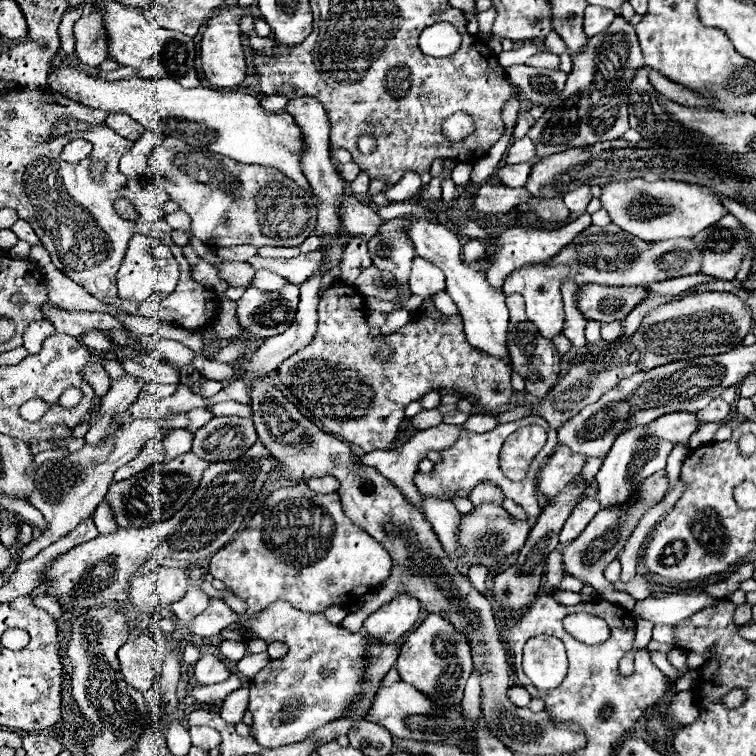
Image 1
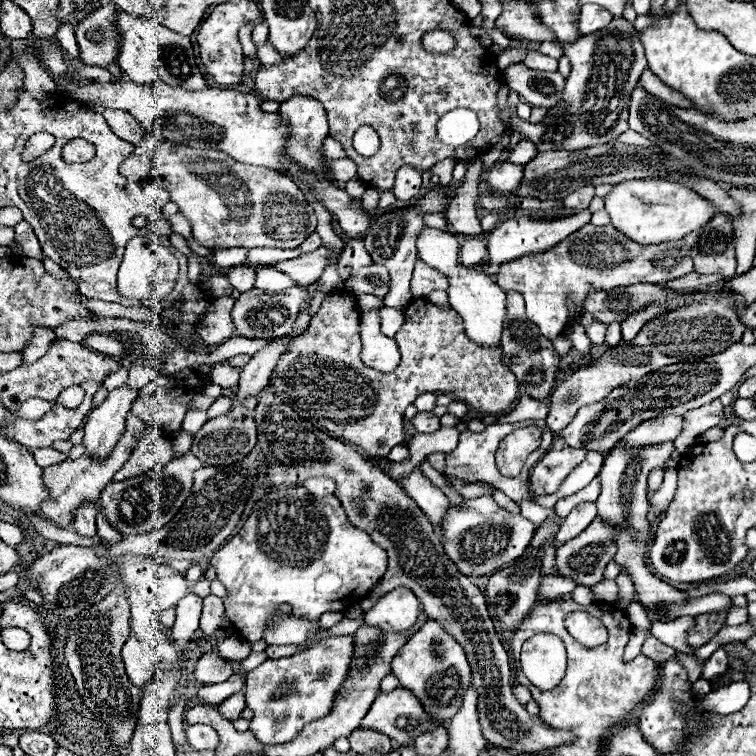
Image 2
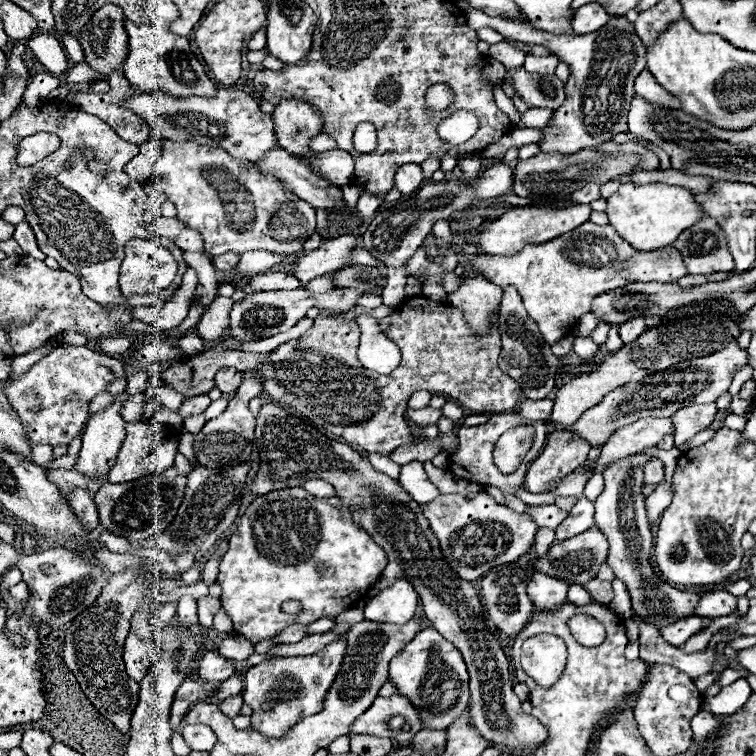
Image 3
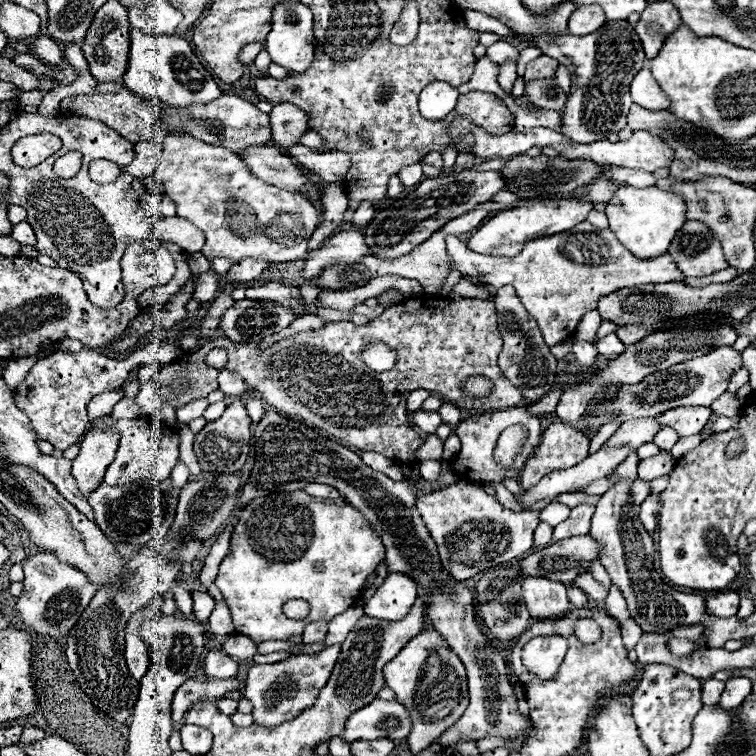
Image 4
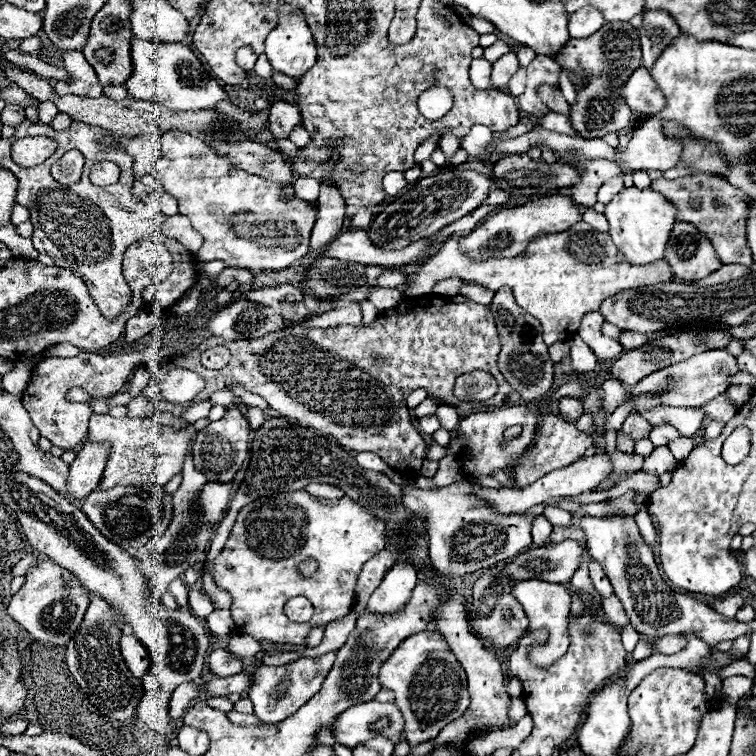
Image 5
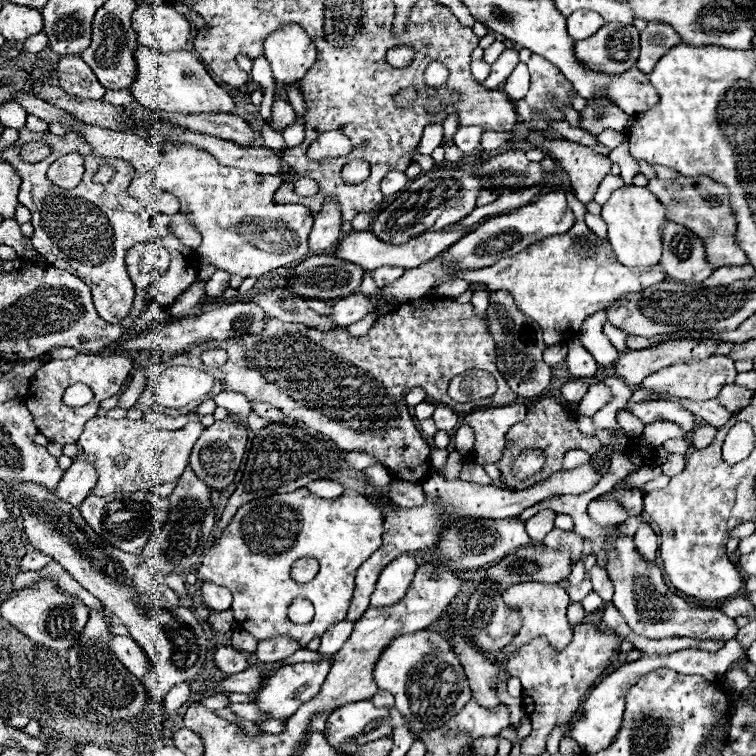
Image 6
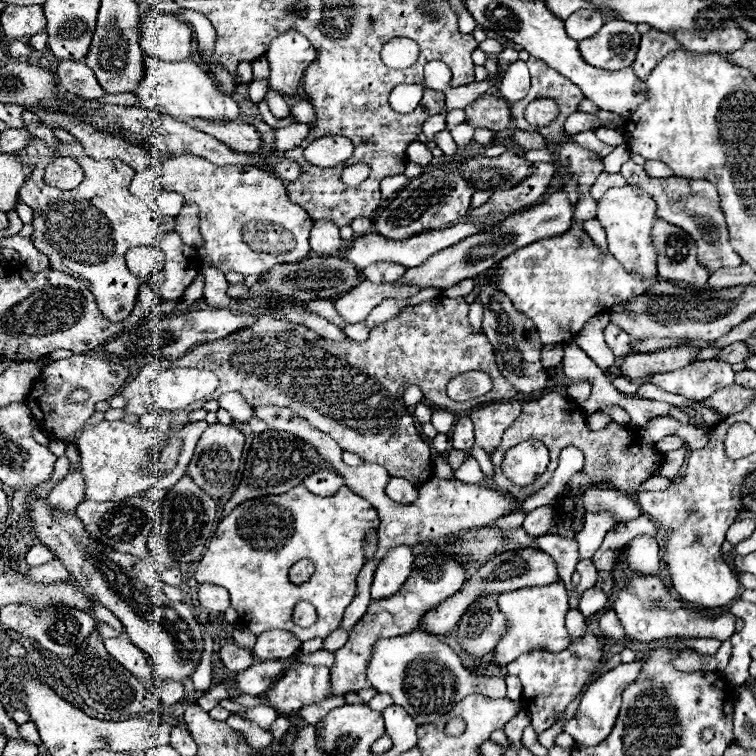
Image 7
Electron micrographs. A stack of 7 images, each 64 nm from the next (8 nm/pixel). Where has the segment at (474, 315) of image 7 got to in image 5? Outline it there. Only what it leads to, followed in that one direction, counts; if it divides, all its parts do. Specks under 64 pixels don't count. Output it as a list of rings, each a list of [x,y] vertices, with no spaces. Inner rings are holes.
[[[464,282],[464,284],[460,286],[460,296],[470,298],[470,300],[474,300],[474,302],[478,302],[478,304],[488,306],[488,304],[492,302],[494,292],[488,290],[488,288],[484,288],[484,286],[478,286],[478,284],[466,284],[466,282]]]

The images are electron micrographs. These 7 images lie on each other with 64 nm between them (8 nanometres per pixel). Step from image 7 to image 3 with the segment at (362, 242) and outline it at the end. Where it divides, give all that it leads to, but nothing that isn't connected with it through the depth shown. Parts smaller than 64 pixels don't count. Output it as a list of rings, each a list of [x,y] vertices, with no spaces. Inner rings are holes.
[[[344,234],[334,240],[326,240],[316,252],[306,252],[304,256],[300,256],[294,262],[290,274],[296,276],[302,284],[308,284],[310,280],[314,280],[318,276],[334,272],[344,262],[348,262],[350,250],[356,248],[358,242],[360,242],[360,238],[354,234]]]

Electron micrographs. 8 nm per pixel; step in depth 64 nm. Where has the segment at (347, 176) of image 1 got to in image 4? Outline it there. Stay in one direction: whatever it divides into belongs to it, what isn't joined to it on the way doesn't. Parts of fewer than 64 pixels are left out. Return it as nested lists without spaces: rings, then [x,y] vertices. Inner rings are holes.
[[[292,146],[286,150],[296,162],[300,162],[304,168],[312,170],[314,174],[320,174],[322,182],[334,182],[342,184],[344,176],[348,174],[350,168],[350,156],[338,150],[328,150],[328,152],[318,152],[310,150],[306,146]]]

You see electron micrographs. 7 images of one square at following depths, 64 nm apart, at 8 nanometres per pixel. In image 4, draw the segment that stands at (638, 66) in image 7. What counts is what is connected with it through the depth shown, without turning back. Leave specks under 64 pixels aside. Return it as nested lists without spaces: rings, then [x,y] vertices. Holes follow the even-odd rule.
[[[670,2],[650,4],[640,14],[640,20],[634,28],[636,28],[636,32],[642,40],[642,46],[644,46],[644,52],[646,52],[648,60],[658,54],[666,36],[672,34],[680,26],[680,22],[682,22],[680,12]]]

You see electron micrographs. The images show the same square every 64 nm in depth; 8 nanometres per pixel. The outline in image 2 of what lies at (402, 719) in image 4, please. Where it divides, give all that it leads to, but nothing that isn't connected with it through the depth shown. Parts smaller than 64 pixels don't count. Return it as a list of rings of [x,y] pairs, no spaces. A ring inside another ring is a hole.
[[[398,686],[392,692],[380,692],[376,696],[360,726],[378,728],[378,732],[384,732],[394,742],[412,742],[420,734],[432,732],[438,726],[448,728],[450,724],[428,720],[428,714],[420,700],[408,688]],[[398,718],[406,718],[404,728],[398,728]]]

